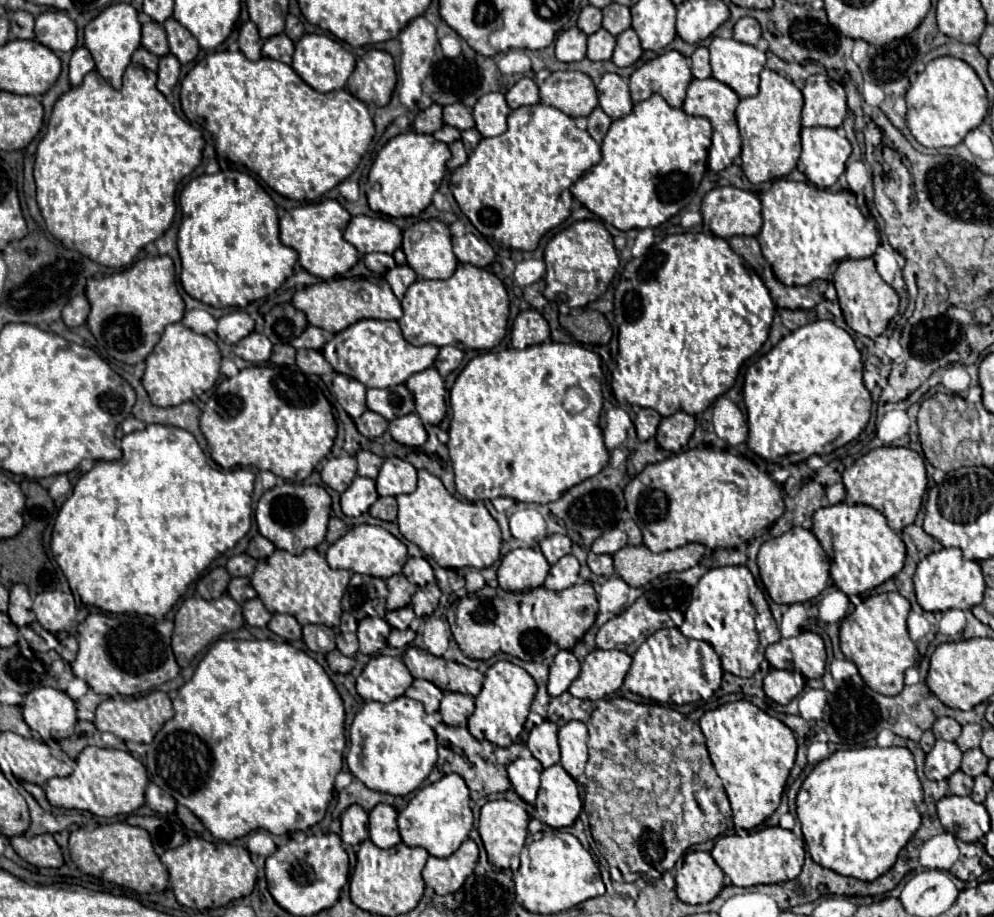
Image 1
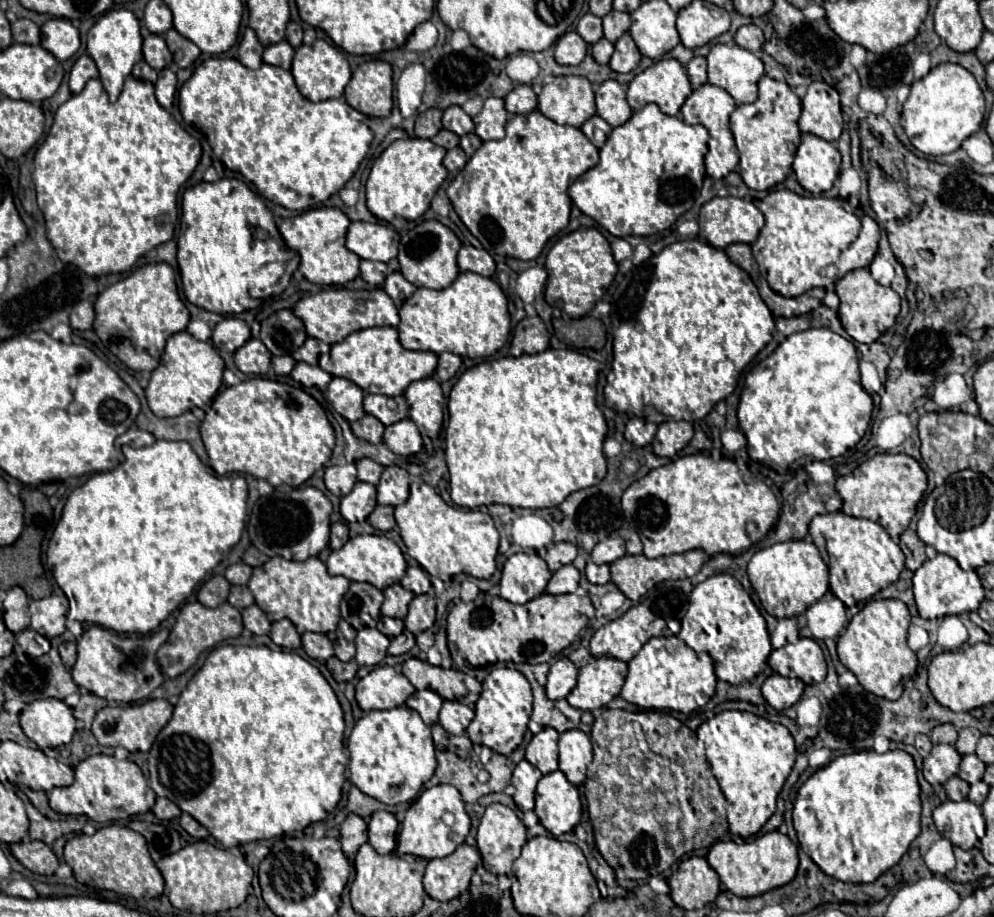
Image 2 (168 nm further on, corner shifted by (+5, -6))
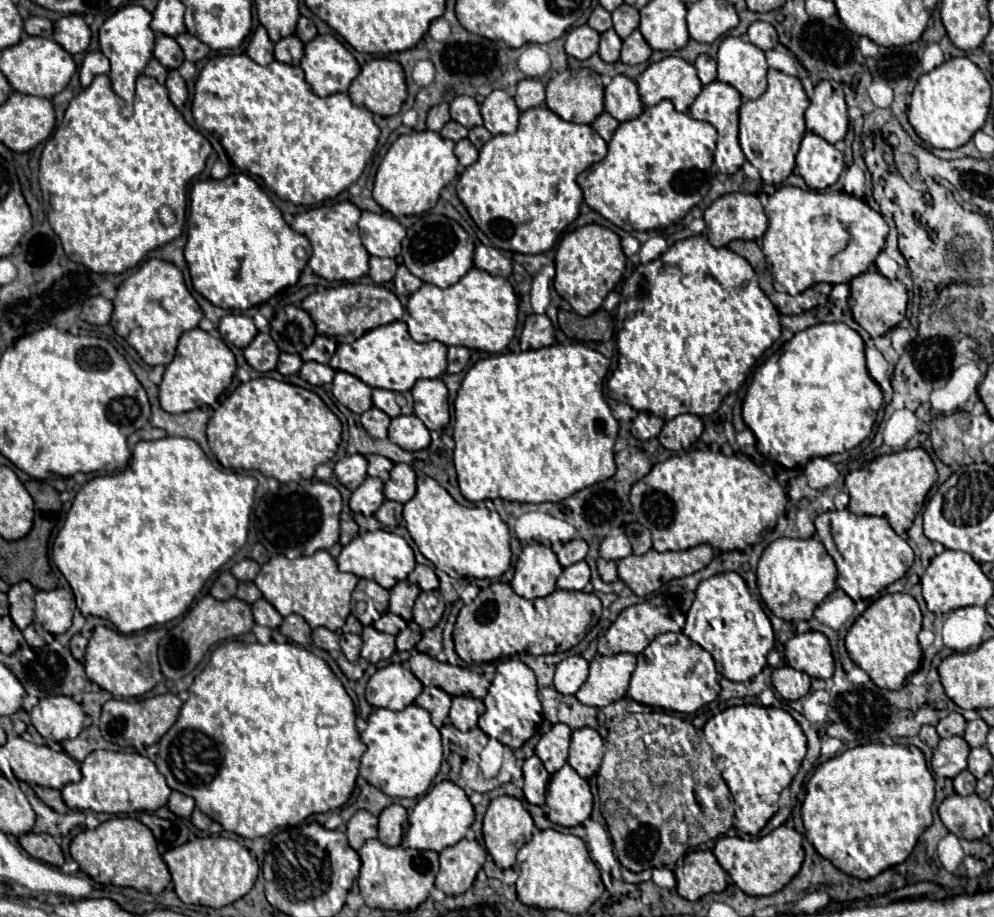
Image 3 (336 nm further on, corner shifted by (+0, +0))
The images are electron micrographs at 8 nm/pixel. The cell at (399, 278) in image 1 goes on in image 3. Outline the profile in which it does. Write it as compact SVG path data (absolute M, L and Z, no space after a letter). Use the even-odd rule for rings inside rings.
M403 264L399 266L399 270L397 270L393 282L395 282L395 292L397 292L397 296L399 296L403 302L405 302L415 290L419 290L421 284L423 284L423 282L421 282L417 276L413 276Z

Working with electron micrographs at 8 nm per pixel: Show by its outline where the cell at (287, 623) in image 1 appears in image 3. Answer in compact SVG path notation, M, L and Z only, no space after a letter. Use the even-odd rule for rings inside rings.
M297 614L285 616L285 618L283 618L283 624L279 626L279 632L281 632L283 636L287 636L289 640L293 640L295 644L299 644L299 646L311 644L311 628L309 628L309 624L307 624L301 616L297 616Z

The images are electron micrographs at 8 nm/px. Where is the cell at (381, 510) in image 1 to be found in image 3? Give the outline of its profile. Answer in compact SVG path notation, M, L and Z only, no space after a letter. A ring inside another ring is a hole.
M385 500L385 502L381 504L381 508L377 510L377 520L379 520L385 528L393 530L395 526L399 526L399 524L403 522L401 512L403 512L403 504L399 504L399 502L391 502L391 500Z

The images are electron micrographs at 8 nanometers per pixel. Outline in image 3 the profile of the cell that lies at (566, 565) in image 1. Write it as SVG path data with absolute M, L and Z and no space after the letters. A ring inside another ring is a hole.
M585 560L571 564L569 568L563 568L559 580L557 580L557 588L561 590L583 590L585 584L589 582L589 566Z

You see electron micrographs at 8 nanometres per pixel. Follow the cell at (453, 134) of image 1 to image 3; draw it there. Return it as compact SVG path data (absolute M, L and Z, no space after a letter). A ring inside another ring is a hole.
M447 122L445 126L443 126L443 130L439 132L443 138L449 138L449 140L453 140L453 142L459 142L459 140L463 140L463 138L467 138L467 128L465 126L461 126L461 124L457 124L457 122Z

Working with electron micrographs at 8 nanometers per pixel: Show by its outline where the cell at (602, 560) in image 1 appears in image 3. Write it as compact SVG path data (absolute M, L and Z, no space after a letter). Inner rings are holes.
M597 560L597 572L603 582L615 582L617 580L617 564L611 560Z

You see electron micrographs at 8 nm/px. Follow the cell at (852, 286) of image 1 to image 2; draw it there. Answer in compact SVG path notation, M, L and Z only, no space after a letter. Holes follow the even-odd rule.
M866 268L852 270L844 278L840 278L836 282L836 294L840 296L840 322L856 342L872 344L896 322L896 316L900 314L900 296L892 288L880 286Z

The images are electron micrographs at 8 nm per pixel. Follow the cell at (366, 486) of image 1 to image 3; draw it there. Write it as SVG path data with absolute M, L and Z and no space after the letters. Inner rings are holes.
M365 478L365 482L353 490L351 500L349 500L349 508L357 514L363 516L373 516L377 512L377 508L383 504L383 482L377 478Z

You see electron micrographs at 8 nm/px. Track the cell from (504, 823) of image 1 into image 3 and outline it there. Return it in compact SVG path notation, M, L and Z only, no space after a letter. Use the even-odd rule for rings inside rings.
M499 796L491 800L483 818L483 836L487 852L499 868L517 864L517 852L529 840L533 826L529 812L517 798Z

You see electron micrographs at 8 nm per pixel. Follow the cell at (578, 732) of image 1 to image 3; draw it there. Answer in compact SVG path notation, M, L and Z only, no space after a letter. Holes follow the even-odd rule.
M579 728L571 734L569 764L583 778L593 776L599 770L603 756L603 738L593 728Z

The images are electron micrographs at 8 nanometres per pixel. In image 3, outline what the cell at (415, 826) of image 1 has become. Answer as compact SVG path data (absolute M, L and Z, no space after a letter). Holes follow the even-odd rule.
M443 780L435 784L413 810L409 810L409 828L405 833L402 846L417 848L417 850L435 850L441 852L447 846L455 846L465 838L467 828L473 824L475 814L467 794L453 782Z

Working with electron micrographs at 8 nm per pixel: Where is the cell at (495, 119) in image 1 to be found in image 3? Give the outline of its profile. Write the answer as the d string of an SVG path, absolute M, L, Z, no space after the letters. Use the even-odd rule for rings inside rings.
M493 90L481 104L483 126L491 134L513 134L517 130L519 108L505 90Z

